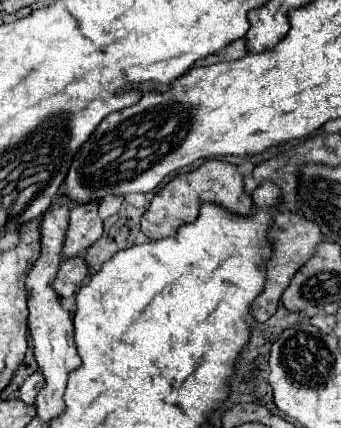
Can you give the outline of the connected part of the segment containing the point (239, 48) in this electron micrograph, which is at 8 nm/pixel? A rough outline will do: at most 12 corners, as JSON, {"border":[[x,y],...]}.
{"border":[[244,39],[228,43],[216,53],[218,61],[246,55]]}

